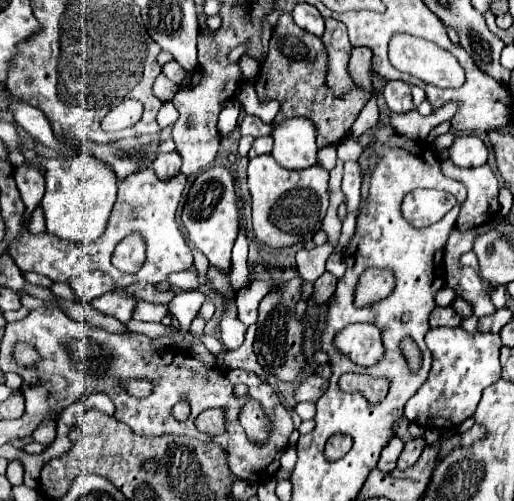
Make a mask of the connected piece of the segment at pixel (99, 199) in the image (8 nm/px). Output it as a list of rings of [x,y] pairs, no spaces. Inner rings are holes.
[[[23,150],[29,164],[37,164],[45,176],[45,196],[41,208],[45,212],[47,230],[63,240],[93,242],[107,224],[109,212],[117,198],[117,176],[109,164],[91,154],[79,154],[73,158],[45,158],[33,150]]]

